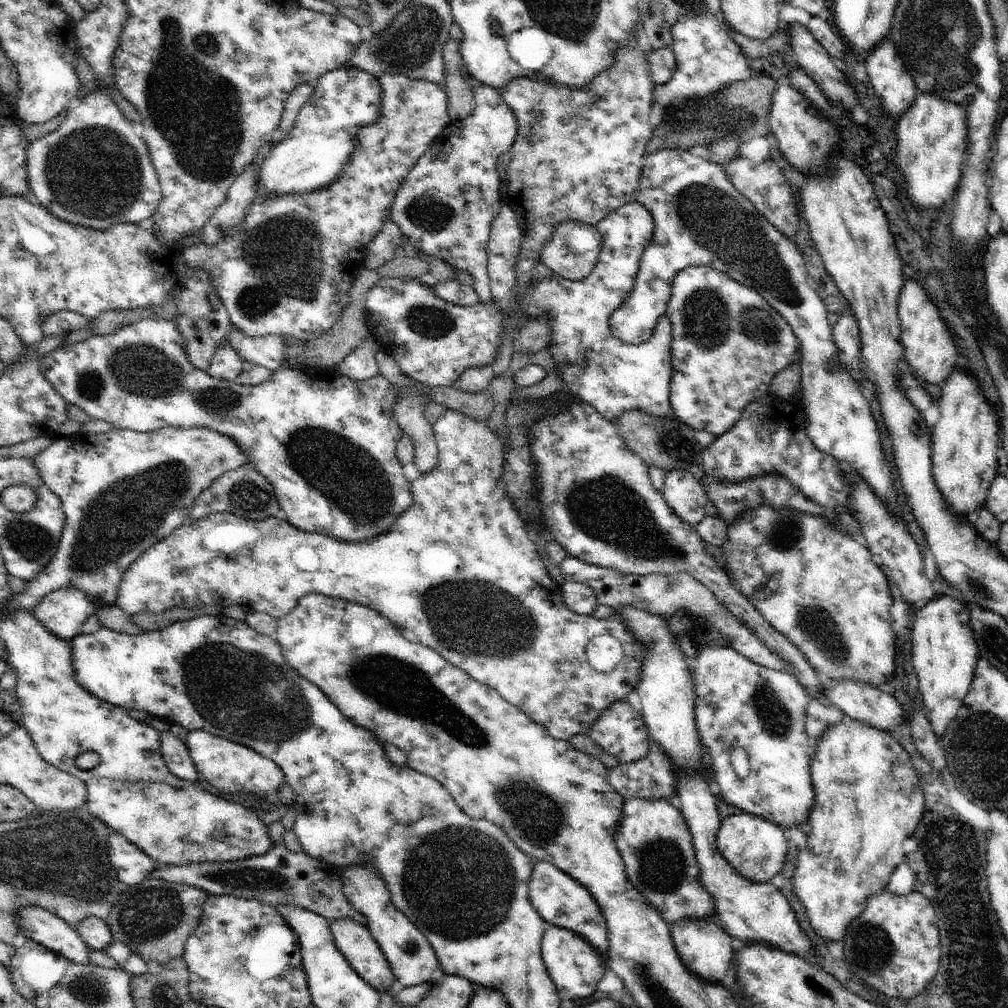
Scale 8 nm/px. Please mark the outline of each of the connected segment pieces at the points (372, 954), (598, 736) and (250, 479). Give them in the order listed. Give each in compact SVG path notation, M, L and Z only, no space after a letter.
M341 918L338 920L329 921L330 932L334 936L334 942L338 946L338 950L348 960L348 964L358 973L358 976L362 977L362 980L366 981L366 984L370 984L376 992L395 992L399 988L398 980L396 976L392 974L392 968L388 964L388 960L384 956L382 950L378 946L376 940L367 927L350 920L350 918Z
M628 700L614 702L602 716L590 726L589 737L619 762L631 763L646 756L650 750L644 719L630 705Z
M242 464L236 470L228 471L226 474L214 481L210 488L206 488L196 499L194 506L191 508L187 523L200 520L206 516L214 515L220 512L230 512L236 516L248 520L264 520L274 516L280 505L274 492L274 487L258 470L252 466Z

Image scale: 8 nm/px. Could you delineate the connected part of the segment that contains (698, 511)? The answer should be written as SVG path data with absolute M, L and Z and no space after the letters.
M667 471L661 493L668 506L691 525L696 526L706 516L704 506L709 500L703 481L696 480L691 472Z

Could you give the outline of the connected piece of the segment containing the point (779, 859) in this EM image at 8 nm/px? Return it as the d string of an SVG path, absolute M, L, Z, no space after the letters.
M742 813L731 815L721 820L720 828L717 832L718 852L726 858L726 862L746 880L754 884L764 884L771 882L778 873L782 872L786 855L791 843L788 841L787 832L761 816Z

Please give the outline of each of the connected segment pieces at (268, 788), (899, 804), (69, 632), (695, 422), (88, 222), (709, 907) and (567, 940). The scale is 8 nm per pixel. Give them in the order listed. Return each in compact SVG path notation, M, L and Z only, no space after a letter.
M193 730L186 736L185 744L190 752L190 758L194 760L194 766L199 776L203 779L203 785L215 786L224 794L238 794L238 792L253 792L256 796L264 798L270 804L278 804L278 792L285 783L284 772L274 764L270 758L258 754L252 748L226 740L206 732L206 730Z
M838 721L828 728L810 760L814 784L814 808L807 822L806 846L798 853L798 866L792 877L792 888L806 908L808 922L824 940L843 940L851 922L866 910L869 896L885 890L898 865L907 859L902 850L906 838L914 836L922 814L926 812L924 792L918 773L898 736L874 726Z
M74 588L45 596L33 613L34 618L54 636L69 641L78 636L84 621L94 613L93 605L86 592Z
M690 265L678 272L664 315L670 321L672 335L672 410L695 431L710 432L716 437L728 432L748 404L769 393L774 376L799 360L801 344L790 324L756 290L711 266Z
M100 86L86 96L77 98L68 109L66 120L54 132L29 144L26 151L27 176L34 199L48 208L58 220L78 228L108 230L117 224L149 223L150 216L162 200L159 180L146 142L142 140L138 126L122 115L109 91L112 88Z
M625 798L614 840L624 860L628 880L650 900L668 926L686 918L713 918L714 896L710 896L702 883L692 882L692 878L700 876L701 866L696 858L688 824L673 802Z
M552 925L542 939L542 958L561 1000L577 1000L592 996L607 968L604 958L582 936Z

